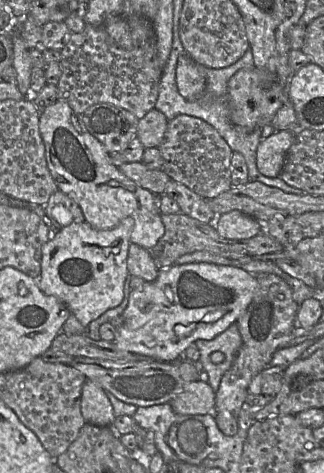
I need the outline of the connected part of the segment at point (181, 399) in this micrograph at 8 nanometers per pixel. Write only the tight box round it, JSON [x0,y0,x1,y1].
[169,381,216,415]

